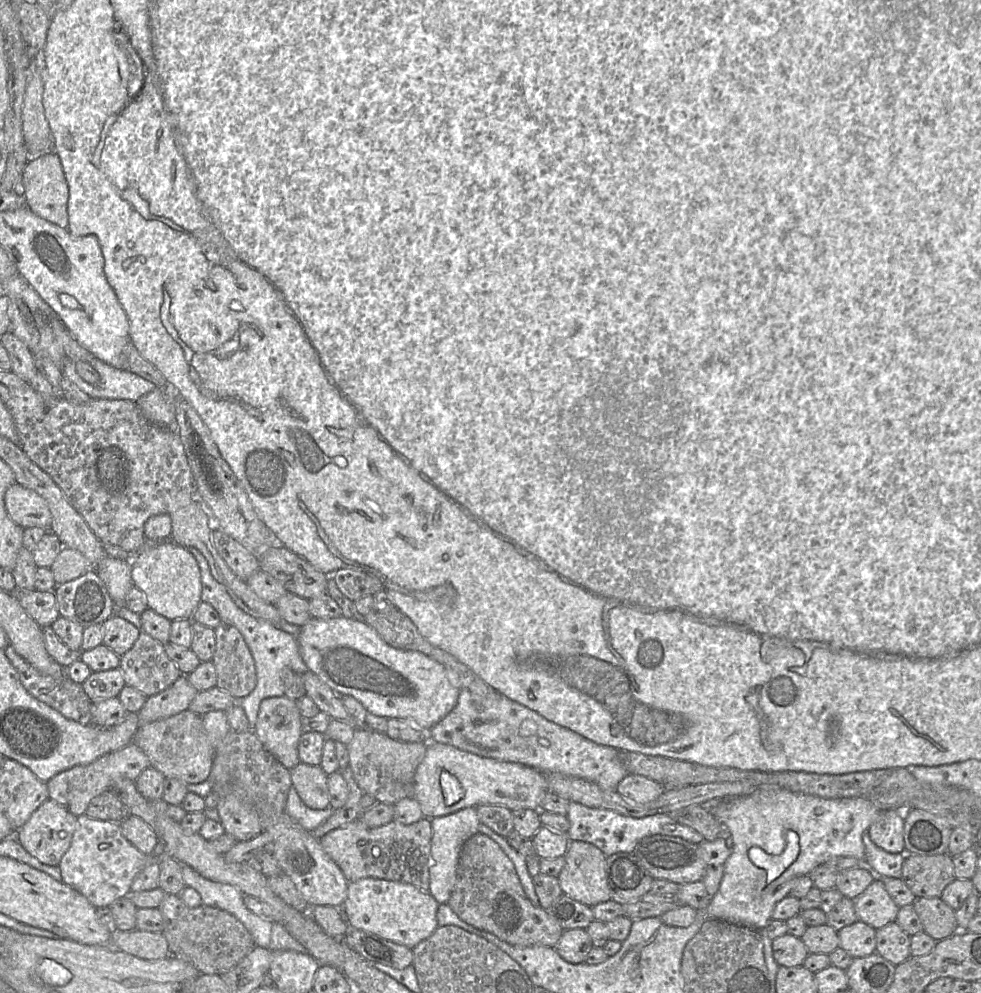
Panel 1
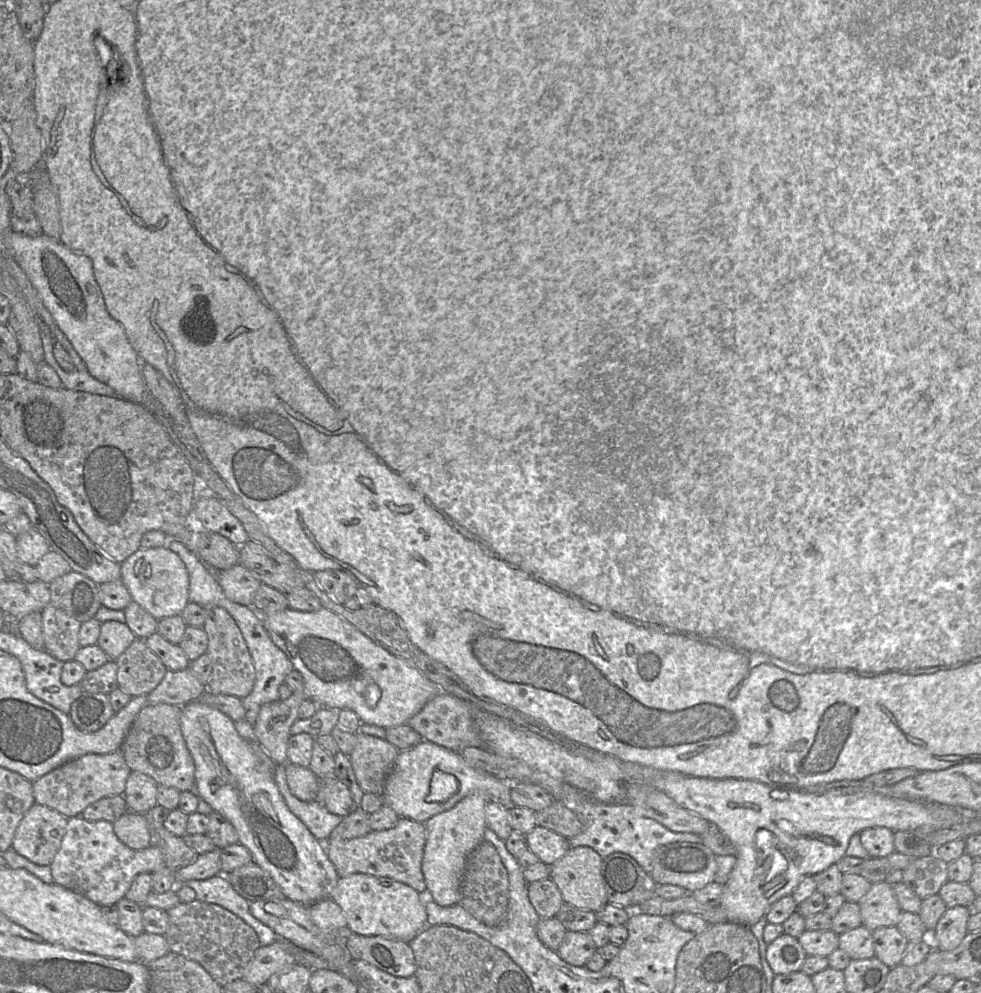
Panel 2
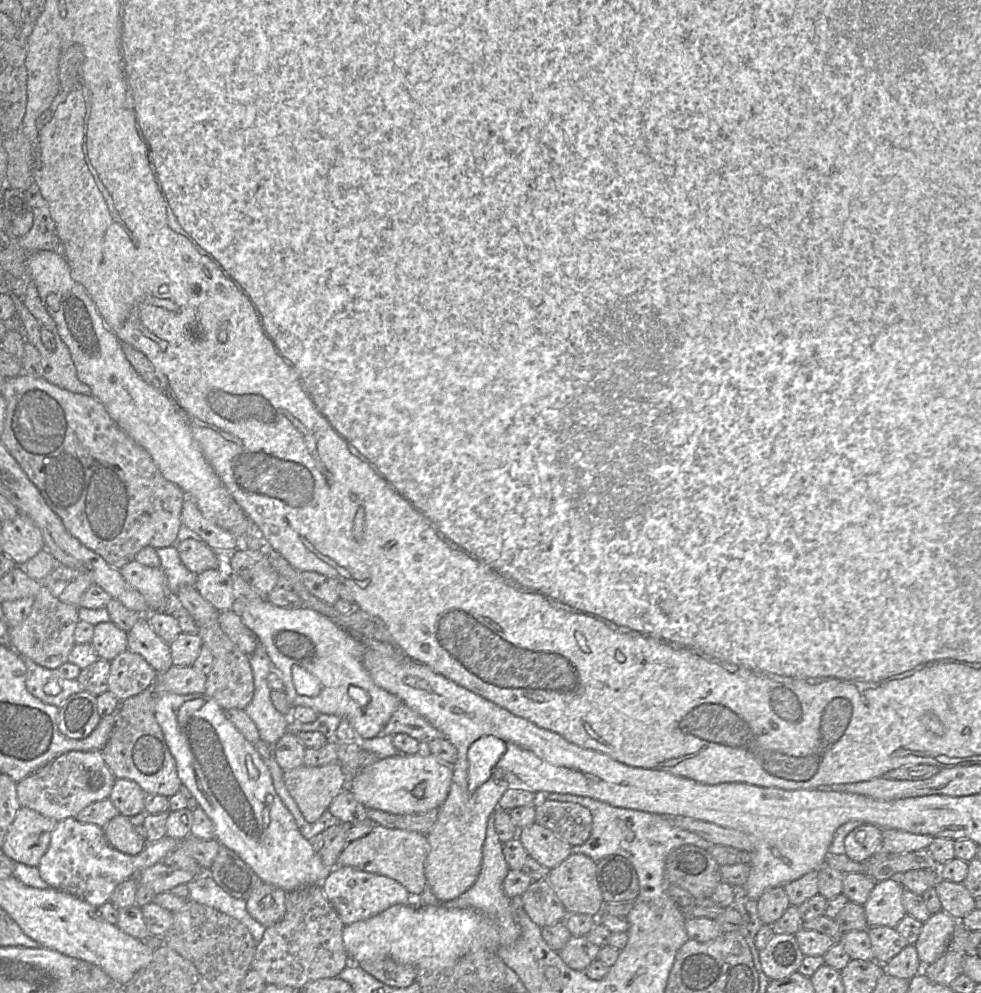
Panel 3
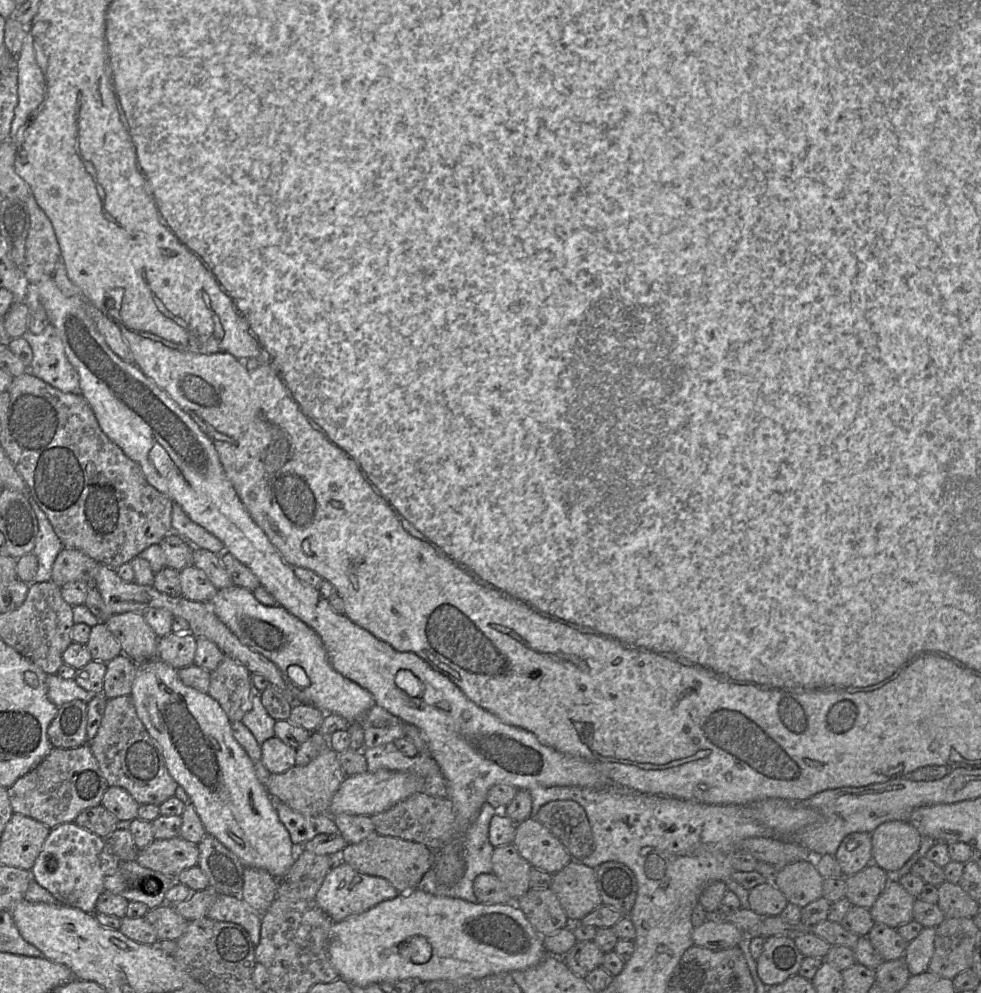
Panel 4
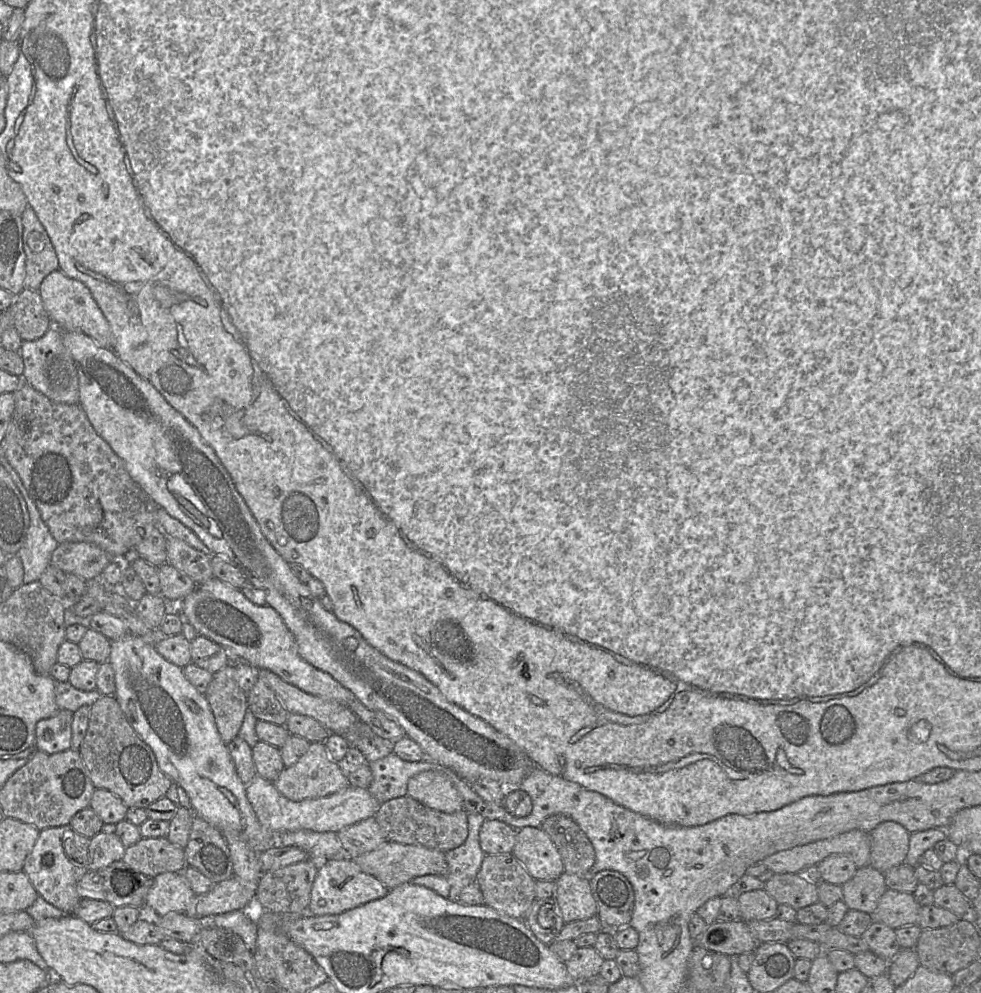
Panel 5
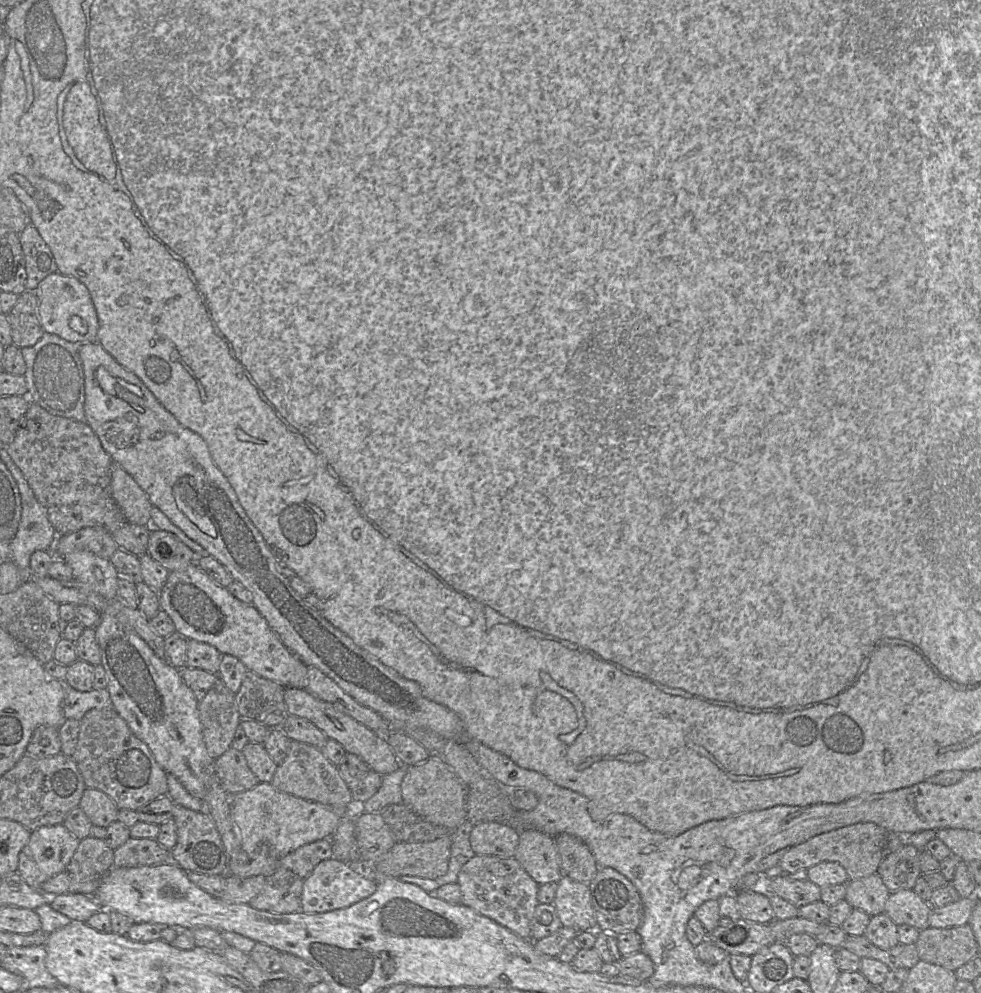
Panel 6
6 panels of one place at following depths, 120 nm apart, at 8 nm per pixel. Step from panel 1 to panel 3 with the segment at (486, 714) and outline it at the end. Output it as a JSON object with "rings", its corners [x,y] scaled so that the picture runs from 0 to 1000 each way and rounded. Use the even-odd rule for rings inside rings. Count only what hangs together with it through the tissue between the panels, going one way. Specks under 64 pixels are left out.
{"rings":[[[409,709],[401,718],[385,741],[401,741],[405,738],[416,739],[430,749],[434,749],[442,744],[453,743],[452,739],[433,723],[412,709]]]}

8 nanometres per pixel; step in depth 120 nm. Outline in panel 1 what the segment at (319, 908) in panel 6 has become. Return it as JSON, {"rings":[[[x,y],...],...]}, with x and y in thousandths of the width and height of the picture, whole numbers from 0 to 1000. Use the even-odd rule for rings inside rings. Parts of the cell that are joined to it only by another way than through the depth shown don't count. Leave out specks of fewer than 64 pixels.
{"rings":[[[370,884],[355,890],[354,904],[348,915],[356,933],[421,956],[429,948],[438,944],[446,935],[444,920],[448,911],[437,898],[431,898],[420,890],[384,884]]]}

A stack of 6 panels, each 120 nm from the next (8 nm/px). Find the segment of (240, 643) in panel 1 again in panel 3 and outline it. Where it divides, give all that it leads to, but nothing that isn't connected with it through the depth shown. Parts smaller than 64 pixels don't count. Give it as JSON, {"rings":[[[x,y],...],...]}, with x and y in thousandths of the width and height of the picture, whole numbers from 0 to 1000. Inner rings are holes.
{"rings":[[[188,590],[176,603],[186,616],[192,617],[198,623],[207,649],[213,653],[218,662],[216,674],[211,679],[208,699],[218,704],[227,715],[235,713],[249,715],[259,699],[255,661],[248,658],[227,636],[222,624],[224,616],[211,606],[198,590]]]}

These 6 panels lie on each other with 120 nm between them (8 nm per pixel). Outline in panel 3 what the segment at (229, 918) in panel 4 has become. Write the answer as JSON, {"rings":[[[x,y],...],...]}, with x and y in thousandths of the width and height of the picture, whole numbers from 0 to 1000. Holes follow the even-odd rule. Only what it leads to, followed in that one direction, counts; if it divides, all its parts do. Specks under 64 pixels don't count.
{"rings":[[[205,878],[190,891],[194,907],[213,912],[240,924],[253,935],[261,951],[267,947],[272,934],[255,922],[251,916],[251,906],[233,901],[210,878]]]}

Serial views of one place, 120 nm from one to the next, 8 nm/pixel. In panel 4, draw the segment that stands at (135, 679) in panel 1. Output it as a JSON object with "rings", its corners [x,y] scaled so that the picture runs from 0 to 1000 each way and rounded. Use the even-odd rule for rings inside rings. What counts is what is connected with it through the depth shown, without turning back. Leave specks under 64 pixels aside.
{"rings":[[[125,658],[109,667],[104,699],[109,704],[131,700],[139,674],[140,669]]]}

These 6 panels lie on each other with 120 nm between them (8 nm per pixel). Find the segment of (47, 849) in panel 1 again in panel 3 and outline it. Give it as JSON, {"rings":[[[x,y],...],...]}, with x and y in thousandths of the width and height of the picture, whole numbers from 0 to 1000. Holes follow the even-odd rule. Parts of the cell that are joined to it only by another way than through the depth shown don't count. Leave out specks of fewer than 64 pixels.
{"rings":[[[21,813],[5,842],[1,859],[15,869],[39,873],[59,827]]]}

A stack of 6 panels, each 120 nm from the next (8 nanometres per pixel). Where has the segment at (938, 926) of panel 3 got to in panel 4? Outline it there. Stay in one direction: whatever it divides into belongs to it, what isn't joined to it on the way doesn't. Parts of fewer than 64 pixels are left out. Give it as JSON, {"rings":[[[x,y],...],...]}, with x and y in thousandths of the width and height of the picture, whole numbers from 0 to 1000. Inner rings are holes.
{"rings":[[[943,934],[937,942],[926,949],[920,965],[929,982],[946,977],[952,959],[954,934]]]}

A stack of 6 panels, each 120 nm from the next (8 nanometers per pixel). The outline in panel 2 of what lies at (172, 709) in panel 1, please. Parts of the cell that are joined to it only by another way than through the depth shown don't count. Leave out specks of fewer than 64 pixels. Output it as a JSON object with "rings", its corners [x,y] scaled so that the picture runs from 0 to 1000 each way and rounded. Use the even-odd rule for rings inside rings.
{"rings":[[[194,673],[171,675],[164,687],[150,699],[150,708],[188,711],[203,705],[209,697],[210,690],[201,684]]]}

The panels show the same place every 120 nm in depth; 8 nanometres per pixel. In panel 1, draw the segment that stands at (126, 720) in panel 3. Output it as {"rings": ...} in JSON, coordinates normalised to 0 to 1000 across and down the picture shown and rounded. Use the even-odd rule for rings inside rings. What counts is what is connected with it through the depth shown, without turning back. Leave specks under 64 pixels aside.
{"rings":[[[193,714],[176,721],[142,730],[135,747],[151,762],[152,771],[163,776],[168,783],[180,783],[190,790],[204,789],[213,783],[220,752],[217,751],[207,731],[206,720]]]}

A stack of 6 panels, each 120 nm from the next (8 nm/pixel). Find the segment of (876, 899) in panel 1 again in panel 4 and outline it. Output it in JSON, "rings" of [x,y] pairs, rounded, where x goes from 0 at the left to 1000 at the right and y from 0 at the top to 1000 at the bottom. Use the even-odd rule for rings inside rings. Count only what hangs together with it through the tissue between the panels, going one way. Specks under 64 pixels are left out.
{"rings":[[[912,884],[907,885],[901,897],[887,914],[892,930],[906,934],[916,933],[931,926],[931,912],[934,903],[929,901]]]}

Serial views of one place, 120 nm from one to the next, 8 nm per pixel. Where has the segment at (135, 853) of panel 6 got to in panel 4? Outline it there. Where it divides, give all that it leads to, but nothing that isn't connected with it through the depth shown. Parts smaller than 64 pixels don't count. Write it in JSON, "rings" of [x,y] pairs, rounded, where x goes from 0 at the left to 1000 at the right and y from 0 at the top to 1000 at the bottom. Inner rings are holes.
{"rings":[[[183,842],[172,845],[157,845],[148,854],[140,857],[138,867],[148,874],[173,883],[202,869],[202,851]]]}

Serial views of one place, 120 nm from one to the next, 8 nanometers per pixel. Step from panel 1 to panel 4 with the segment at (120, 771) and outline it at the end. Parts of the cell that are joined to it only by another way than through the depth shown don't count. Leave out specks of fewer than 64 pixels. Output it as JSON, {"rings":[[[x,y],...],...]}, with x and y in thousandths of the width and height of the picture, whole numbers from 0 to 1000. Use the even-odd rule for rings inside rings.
{"rings":[[[86,748],[75,753],[53,753],[37,772],[7,794],[7,799],[13,819],[32,823],[53,835],[75,828],[85,816],[100,812],[110,792],[90,748]]]}

